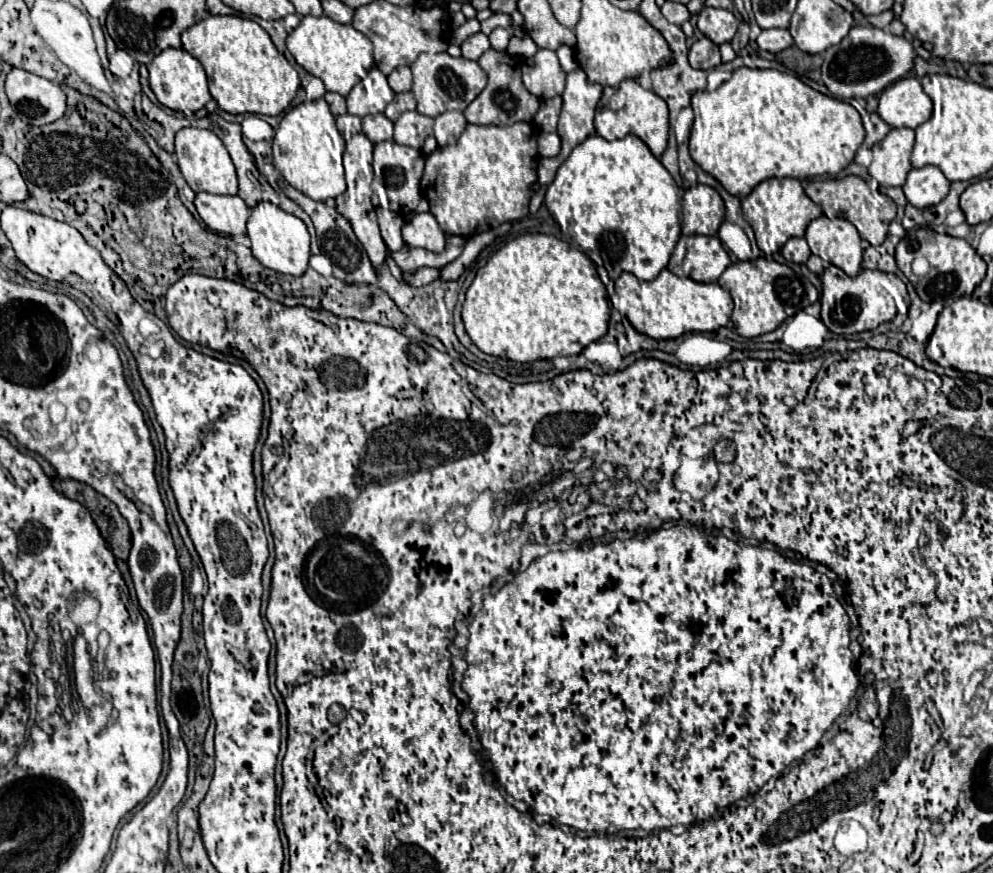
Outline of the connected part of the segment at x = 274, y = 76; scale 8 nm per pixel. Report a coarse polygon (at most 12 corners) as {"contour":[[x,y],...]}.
{"contour":[[241,16],[181,34],[229,114],[285,112],[299,76]]}

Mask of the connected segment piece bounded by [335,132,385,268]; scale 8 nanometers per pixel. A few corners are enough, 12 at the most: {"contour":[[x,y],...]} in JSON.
{"contour":[[355,134],[343,154],[347,218],[371,264],[385,262],[385,242],[371,204],[373,142]]}

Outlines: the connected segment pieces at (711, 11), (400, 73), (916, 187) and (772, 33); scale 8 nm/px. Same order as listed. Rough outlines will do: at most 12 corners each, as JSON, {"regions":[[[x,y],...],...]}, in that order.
{"regions":[[[703,8],[697,28],[715,44],[731,42],[737,18]],[[409,66],[395,68],[389,78],[393,92],[409,92]],[[935,166],[913,168],[903,184],[909,204],[939,204],[951,182]],[[763,30],[757,46],[767,52],[783,52],[793,44],[789,30]]]}

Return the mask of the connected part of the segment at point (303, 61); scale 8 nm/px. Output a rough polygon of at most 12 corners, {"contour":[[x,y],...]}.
{"contour":[[303,16],[287,36],[299,66],[347,96],[373,68],[351,24]]}

